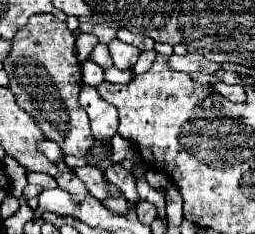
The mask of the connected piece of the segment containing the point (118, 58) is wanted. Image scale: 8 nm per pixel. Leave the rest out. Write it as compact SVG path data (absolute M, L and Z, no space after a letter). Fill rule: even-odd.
M113 40L109 44L109 50L111 50L111 56L113 56L113 62L119 70L133 70L133 66L137 64L137 58L141 54L139 48L131 46L131 44L125 44L121 40Z

